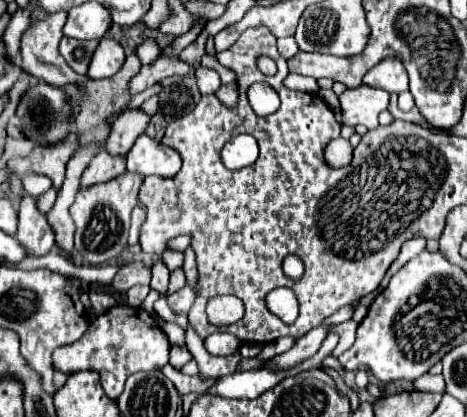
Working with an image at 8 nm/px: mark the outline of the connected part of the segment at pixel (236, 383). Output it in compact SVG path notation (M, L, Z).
M339 334L327 336L327 340L321 346L321 350L317 352L317 356L311 356L309 360L303 360L297 366L287 368L287 370L275 372L275 368L271 368L271 370L263 368L263 370L255 370L255 372L233 372L229 376L221 376L217 380L217 384L207 392L219 394L225 398L257 398L263 392L267 392L269 388L275 388L283 378L295 376L295 374L311 370L311 368L319 368L321 360L331 354L331 350L337 346L337 342L339 342Z

